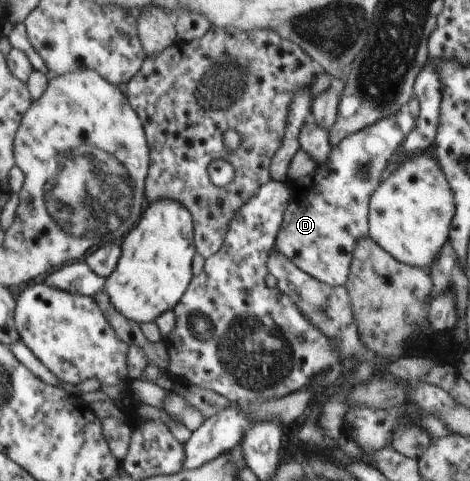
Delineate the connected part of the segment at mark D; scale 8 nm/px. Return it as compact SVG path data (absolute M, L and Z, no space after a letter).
M403 105L398 113L359 129L333 146L328 163L316 167L310 177L300 179L296 191L305 199L289 201L273 250L277 249L310 277L329 286L343 286L348 279L353 249L369 231L369 197L379 186L381 173L399 151L415 119L407 105Z

